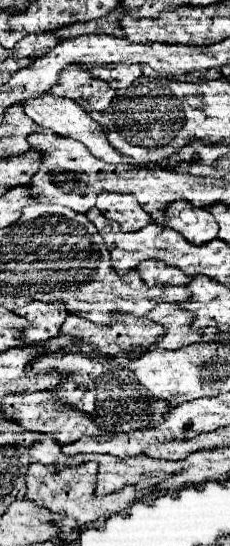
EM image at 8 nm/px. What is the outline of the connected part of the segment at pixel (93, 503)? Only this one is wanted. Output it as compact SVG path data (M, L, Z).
M87 462L83 466L77 466L77 468L67 468L65 472L63 470L55 470L53 466L45 466L45 464L31 464L29 470L27 470L27 500L33 500L37 502L39 506L43 508L49 508L51 512L57 512L57 514L63 514L63 520L57 522L57 526L61 530L79 530L83 526L89 526L93 522L97 522L99 518L109 518L111 514L119 514L123 512L125 508L131 506L131 502L137 500L137 494L140 491L149 491L160 483L160 480L154 478L154 483L149 483L147 480L147 486L138 486L138 488L123 488L119 492L113 492L109 496L103 496L103 498L97 498L93 496L93 488L95 488L95 468L97 464L95 462Z

